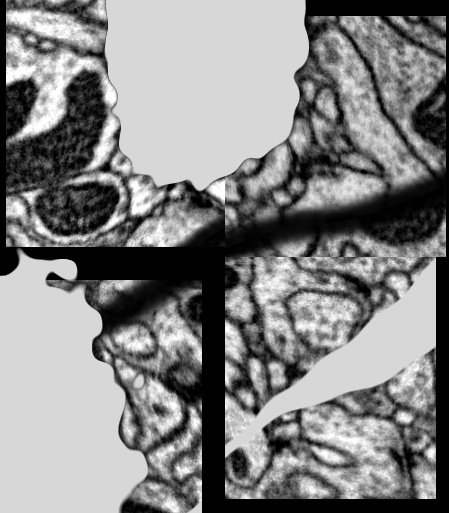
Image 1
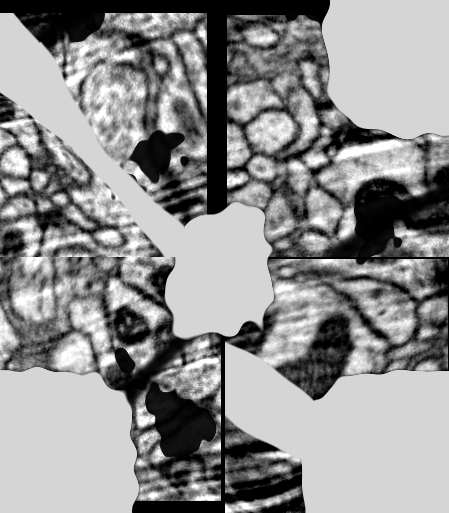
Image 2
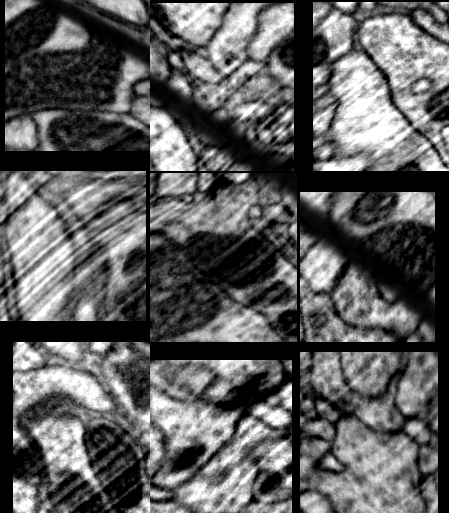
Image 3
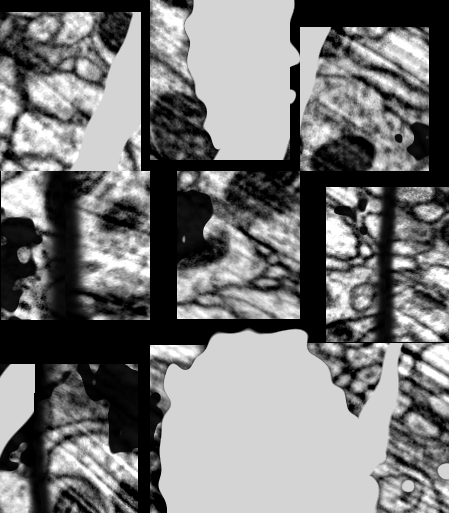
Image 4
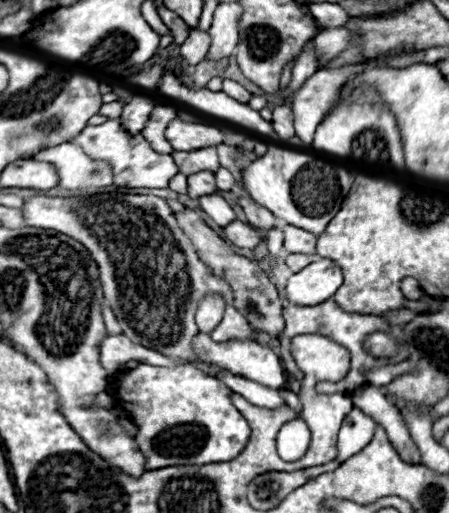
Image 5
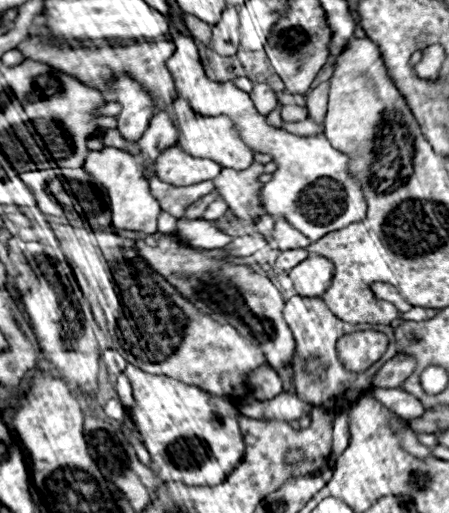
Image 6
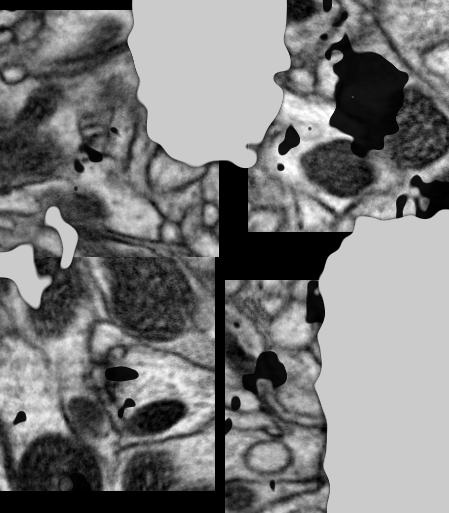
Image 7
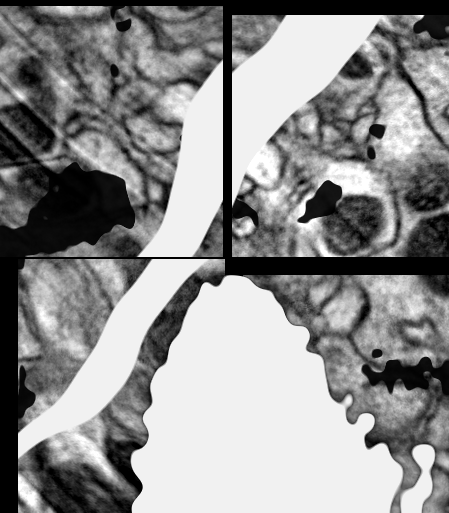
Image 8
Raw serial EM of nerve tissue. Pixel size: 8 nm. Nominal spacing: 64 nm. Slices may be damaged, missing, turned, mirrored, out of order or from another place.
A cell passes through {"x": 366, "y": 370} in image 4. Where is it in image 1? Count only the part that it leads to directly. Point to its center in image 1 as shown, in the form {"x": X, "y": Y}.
{"x": 229, "y": 191}

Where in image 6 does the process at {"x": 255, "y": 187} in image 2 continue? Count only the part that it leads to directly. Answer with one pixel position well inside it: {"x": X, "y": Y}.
{"x": 217, "y": 210}

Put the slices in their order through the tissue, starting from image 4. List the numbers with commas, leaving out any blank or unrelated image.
4, 5, 7, 6, 8, 3, 1, 2

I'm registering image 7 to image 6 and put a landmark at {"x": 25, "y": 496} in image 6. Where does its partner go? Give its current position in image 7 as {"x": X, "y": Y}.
{"x": 6, "y": 473}

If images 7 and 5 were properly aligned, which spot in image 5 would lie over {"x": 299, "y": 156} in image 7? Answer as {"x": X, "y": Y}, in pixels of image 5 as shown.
{"x": 288, "y": 180}

